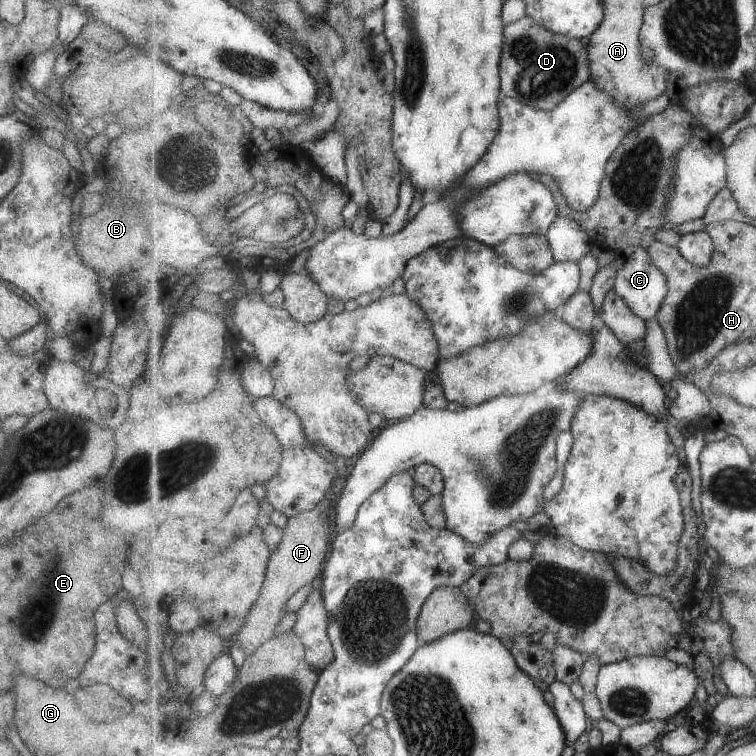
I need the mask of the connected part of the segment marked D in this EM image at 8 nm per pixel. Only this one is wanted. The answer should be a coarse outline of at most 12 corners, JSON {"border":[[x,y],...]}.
{"border":[[505,26],[501,98],[551,110],[591,78],[588,45]]}

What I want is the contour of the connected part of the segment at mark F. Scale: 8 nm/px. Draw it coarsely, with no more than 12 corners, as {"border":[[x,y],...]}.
{"border":[[329,498],[287,520],[261,596],[233,640],[276,636],[289,599],[321,577]]}

